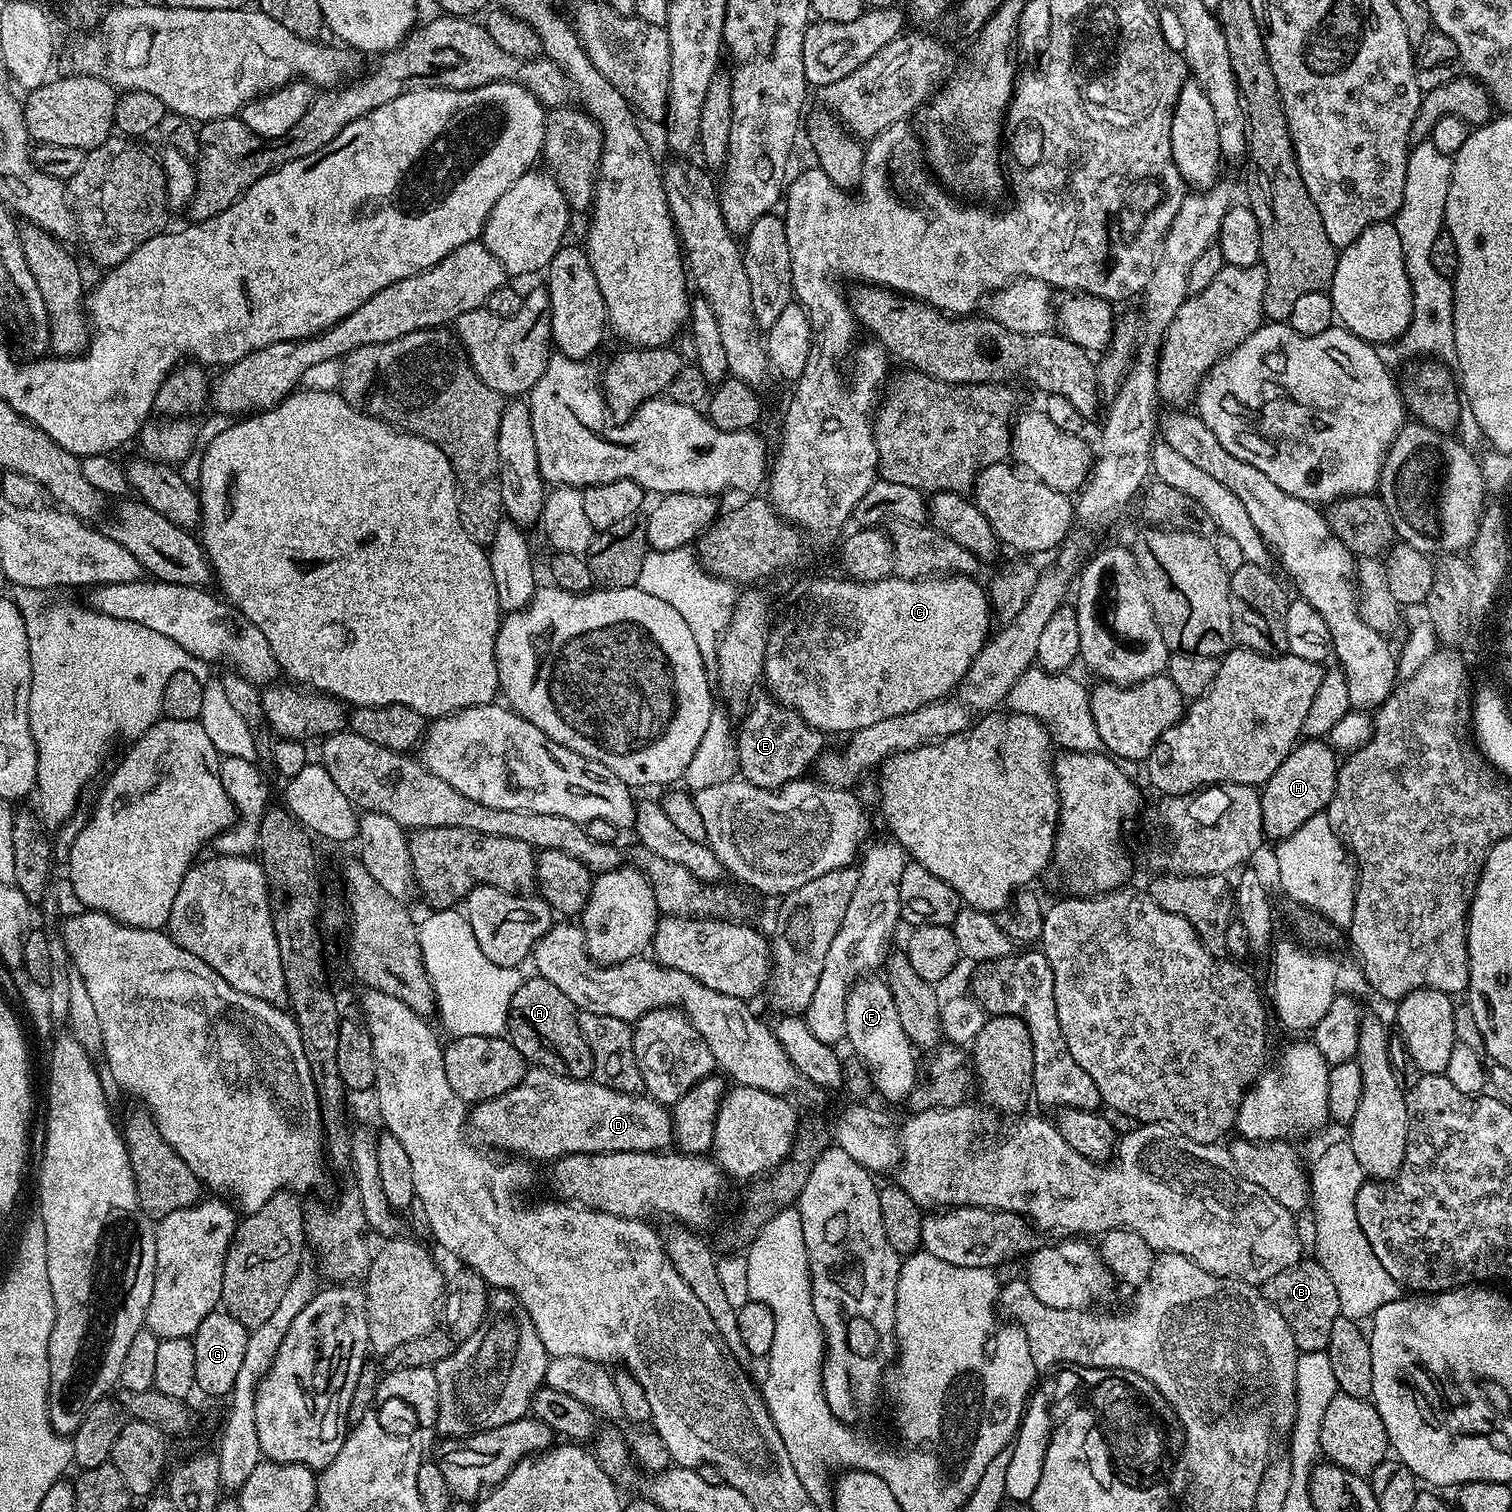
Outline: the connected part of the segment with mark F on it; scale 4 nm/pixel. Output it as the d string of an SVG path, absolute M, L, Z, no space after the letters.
M860 978L848 989L846 1002L846 1040L852 1043L857 1057L872 1076L872 1087L881 1092L888 1100L907 1101L918 1083L918 1064L914 1046L902 1030L902 1022L898 1018L898 1009L894 1006L894 998L890 994L887 983L880 980L864 980Z

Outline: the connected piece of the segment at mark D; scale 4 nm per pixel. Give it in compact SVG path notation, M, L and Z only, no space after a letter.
M535 1066L529 1067L522 1082L518 1082L514 1090L506 1090L506 1094L498 1098L483 1100L481 1104L475 1105L470 1112L470 1128L474 1136L476 1131L475 1139L481 1145L489 1144L484 1145L489 1149L505 1148L508 1152L517 1152L520 1155L517 1157L532 1162L555 1162L561 1156L595 1152L660 1152L667 1149L674 1140L671 1111L651 1096L619 1092L605 1084L596 1083L592 1078L575 1080Z

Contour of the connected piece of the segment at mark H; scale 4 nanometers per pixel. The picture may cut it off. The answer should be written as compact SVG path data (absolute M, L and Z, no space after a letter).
M1304 738L1292 749L1292 753L1274 770L1274 774L1262 786L1262 826L1269 841L1284 840L1302 822L1323 813L1330 798L1334 798L1338 771L1337 749L1320 738Z

